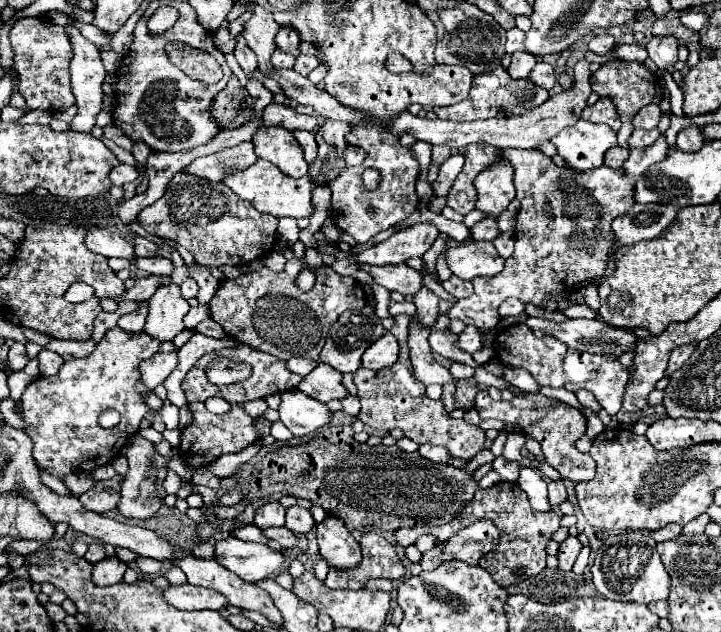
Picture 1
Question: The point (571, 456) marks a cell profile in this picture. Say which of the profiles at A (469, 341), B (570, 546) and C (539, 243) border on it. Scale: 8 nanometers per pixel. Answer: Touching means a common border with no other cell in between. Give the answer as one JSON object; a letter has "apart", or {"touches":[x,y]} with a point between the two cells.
{"A":"apart","B":"apart","C":"apart"}

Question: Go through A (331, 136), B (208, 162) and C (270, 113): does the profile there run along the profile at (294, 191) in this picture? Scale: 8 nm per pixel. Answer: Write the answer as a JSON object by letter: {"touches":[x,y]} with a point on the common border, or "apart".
{"A":{"touches":[311,179]},"B":{"touches":[240,169]},"C":"apart"}

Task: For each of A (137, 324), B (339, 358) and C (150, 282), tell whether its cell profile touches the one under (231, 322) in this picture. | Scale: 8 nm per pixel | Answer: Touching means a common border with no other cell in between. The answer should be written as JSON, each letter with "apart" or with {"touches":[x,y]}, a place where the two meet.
{"A":"apart","B":{"touches":[347,310]},"C":"apart"}

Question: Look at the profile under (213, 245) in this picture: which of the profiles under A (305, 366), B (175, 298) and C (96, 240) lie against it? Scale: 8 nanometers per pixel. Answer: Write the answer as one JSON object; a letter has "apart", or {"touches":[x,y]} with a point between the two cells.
{"A":"apart","B":"apart","C":"apart"}

